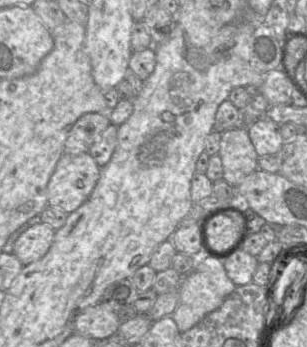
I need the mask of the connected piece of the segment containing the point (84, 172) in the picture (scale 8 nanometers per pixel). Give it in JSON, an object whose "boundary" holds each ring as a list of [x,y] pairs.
{"boundary":[[[64,153],[47,185],[48,204],[59,207],[67,214],[78,209],[91,195],[100,178],[101,167],[90,153],[66,154]]]}

